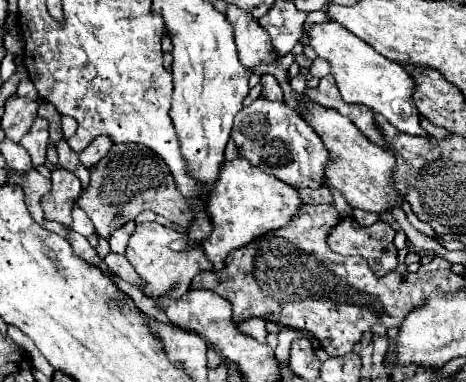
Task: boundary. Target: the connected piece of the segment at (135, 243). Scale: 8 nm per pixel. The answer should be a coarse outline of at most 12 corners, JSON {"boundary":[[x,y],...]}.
{"boundary":[[136,225],[126,257],[148,297],[180,299],[212,269],[200,247],[168,245],[182,233]]}

